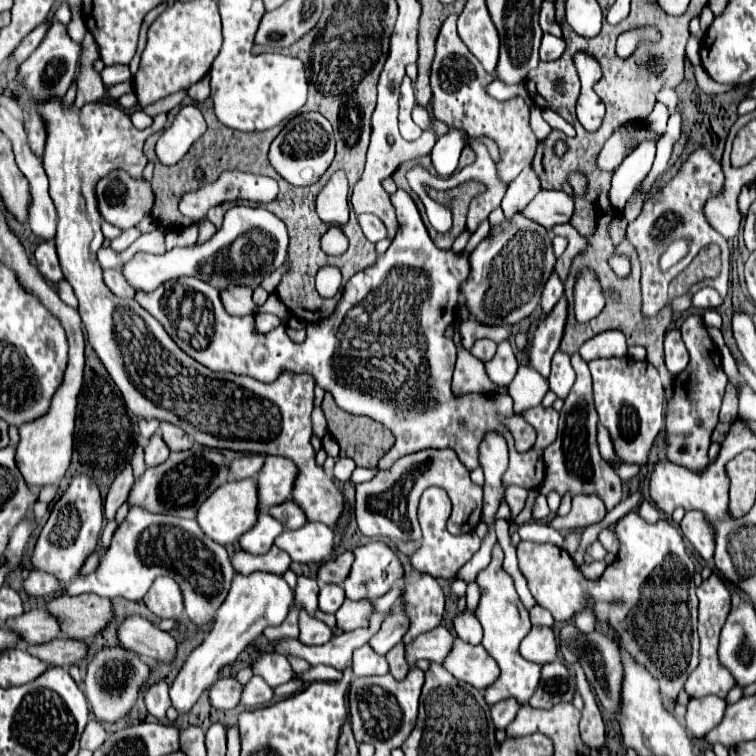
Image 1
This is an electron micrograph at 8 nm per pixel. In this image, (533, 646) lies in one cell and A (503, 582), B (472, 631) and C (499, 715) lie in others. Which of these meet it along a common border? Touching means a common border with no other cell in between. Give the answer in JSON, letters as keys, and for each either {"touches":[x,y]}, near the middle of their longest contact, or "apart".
{"A":{"touches":[523,656]},"B":"apart","C":"apart"}

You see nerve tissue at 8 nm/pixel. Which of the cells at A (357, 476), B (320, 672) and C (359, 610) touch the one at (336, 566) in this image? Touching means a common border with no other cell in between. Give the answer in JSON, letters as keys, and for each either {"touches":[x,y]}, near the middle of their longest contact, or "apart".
{"A":"apart","B":"apart","C":"apart"}

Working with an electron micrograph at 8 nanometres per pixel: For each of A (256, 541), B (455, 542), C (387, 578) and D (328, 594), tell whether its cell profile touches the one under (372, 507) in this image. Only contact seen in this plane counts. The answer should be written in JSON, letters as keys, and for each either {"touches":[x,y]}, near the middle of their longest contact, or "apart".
{"A":"apart","B":{"touches":[418,507]},"C":{"touches":[380,538]},"D":"apart"}

